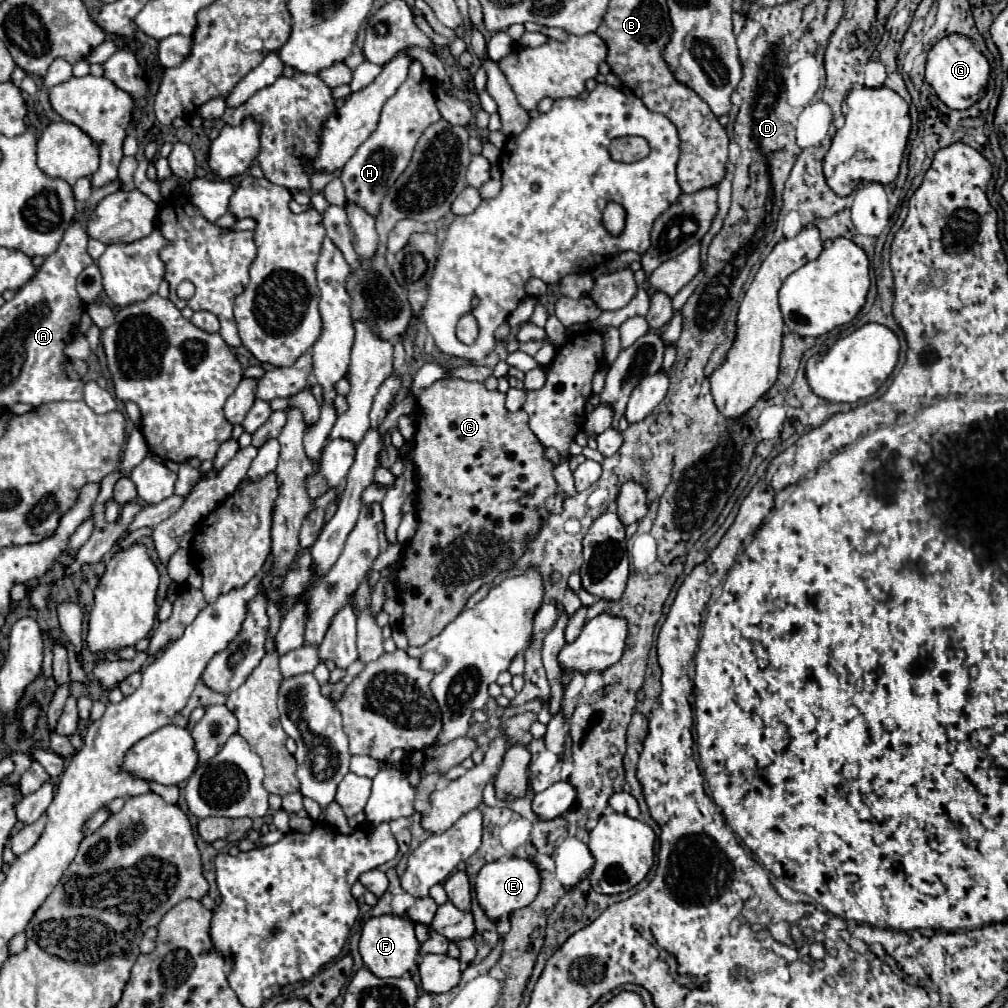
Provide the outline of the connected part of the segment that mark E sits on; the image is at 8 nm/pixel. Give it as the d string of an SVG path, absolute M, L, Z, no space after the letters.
M502 857L480 869L474 889L476 889L476 899L482 905L482 909L486 911L486 915L492 919L500 919L520 907L530 905L536 899L536 895L540 891L540 873L532 859Z

